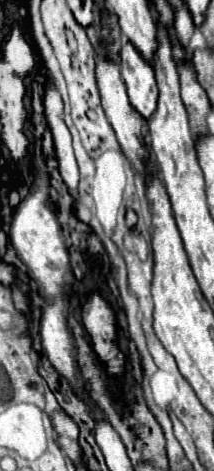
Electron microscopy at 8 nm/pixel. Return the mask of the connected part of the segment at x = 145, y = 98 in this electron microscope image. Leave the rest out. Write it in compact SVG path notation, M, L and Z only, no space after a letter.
M123 43L121 47L121 77L127 85L127 93L131 105L147 119L155 111L157 103L157 83L151 65L131 47L131 43Z

